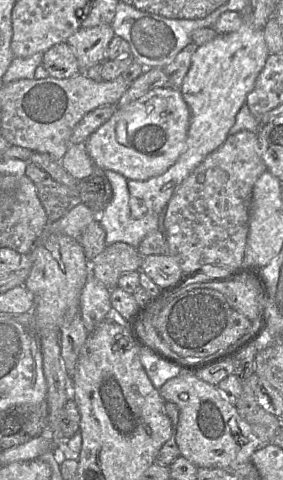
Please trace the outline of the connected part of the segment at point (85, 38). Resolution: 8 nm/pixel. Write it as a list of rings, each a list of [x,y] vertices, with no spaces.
[[[103,24],[91,28],[82,27],[68,38],[67,43],[77,57],[81,73],[107,59],[106,52],[115,35],[110,25]]]

